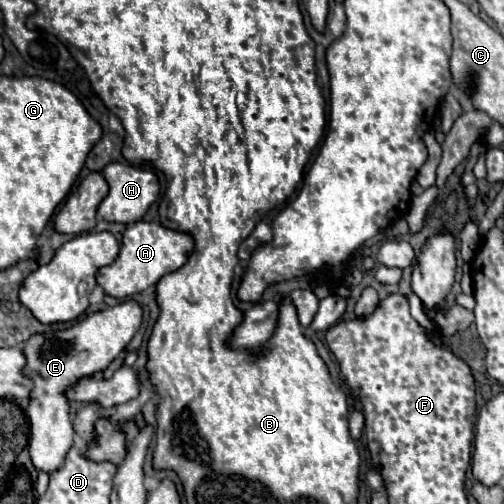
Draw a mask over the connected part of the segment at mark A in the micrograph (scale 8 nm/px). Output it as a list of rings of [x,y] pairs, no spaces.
[[[136,221],[126,227],[124,239],[122,239],[122,249],[120,249],[116,261],[102,267],[96,275],[96,281],[104,289],[106,295],[116,297],[116,299],[126,299],[126,297],[132,297],[132,295],[156,285],[160,281],[160,277],[164,277],[166,273],[180,269],[188,261],[192,251],[194,251],[192,235],[188,235],[184,231],[168,229],[168,227],[164,227],[160,223],[152,223],[152,221]]]

